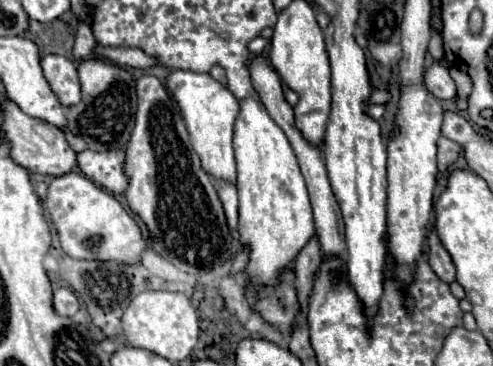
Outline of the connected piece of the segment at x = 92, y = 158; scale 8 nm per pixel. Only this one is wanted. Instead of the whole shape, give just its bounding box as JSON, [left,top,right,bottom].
[78,149,126,195]

